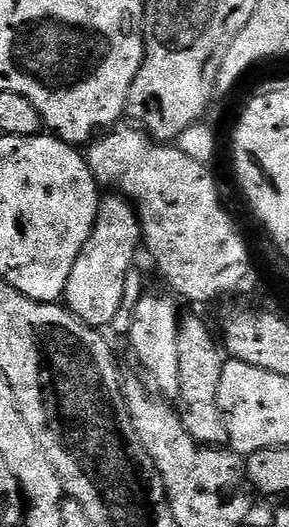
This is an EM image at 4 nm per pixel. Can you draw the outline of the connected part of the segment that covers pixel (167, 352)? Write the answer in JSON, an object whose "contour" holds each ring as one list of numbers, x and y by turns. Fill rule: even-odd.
{"contour":[[151,292,143,296,135,304,131,312,131,329,127,332,127,340,131,343,131,352,135,360,147,371,147,376,160,388,162,395,175,398,179,395,181,378,177,370,177,334,181,311,175,303,176,297,171,294,162,296,159,292]]}

